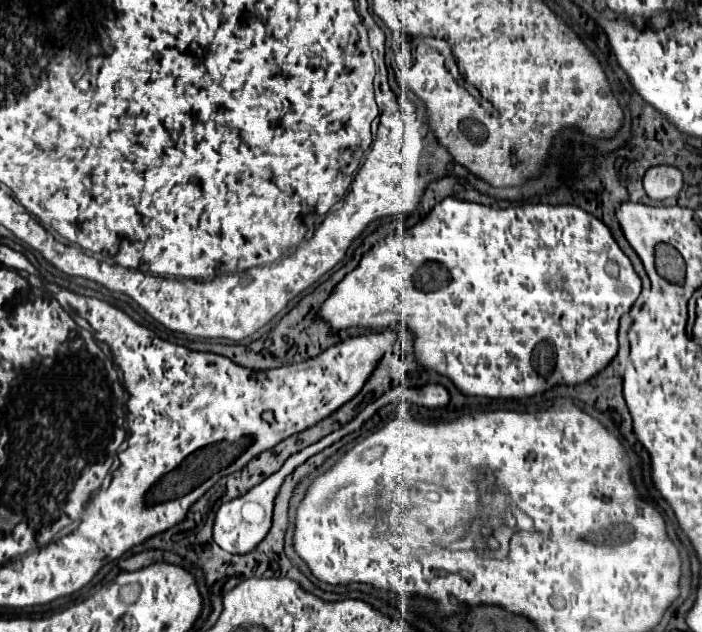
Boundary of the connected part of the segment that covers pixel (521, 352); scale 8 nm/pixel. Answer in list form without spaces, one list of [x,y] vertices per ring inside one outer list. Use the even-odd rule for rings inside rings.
[[[446,197],[438,203],[424,221],[414,225],[404,233],[392,233],[390,237],[382,239],[372,251],[368,251],[360,265],[350,271],[334,289],[334,293],[324,301],[318,317],[330,323],[334,329],[348,329],[348,327],[364,327],[364,329],[388,329],[396,323],[406,323],[408,329],[414,333],[414,357],[424,369],[434,369],[440,375],[446,375],[454,381],[454,385],[466,395],[480,395],[480,397],[530,397],[542,393],[558,383],[578,385],[594,377],[602,371],[618,351],[618,321],[624,313],[630,311],[634,301],[640,295],[640,277],[634,273],[630,259],[622,253],[618,243],[614,241],[610,229],[590,213],[582,211],[574,205],[544,205],[544,203],[524,203],[508,209],[492,209],[478,203],[466,203],[454,197]],[[614,261],[620,267],[618,277],[610,277],[606,273],[606,263]]]

